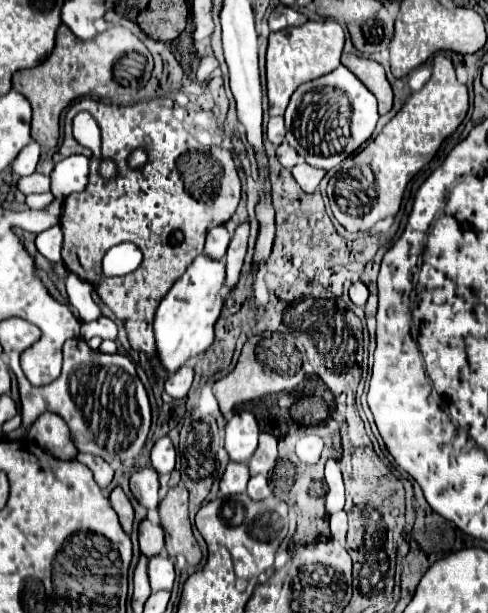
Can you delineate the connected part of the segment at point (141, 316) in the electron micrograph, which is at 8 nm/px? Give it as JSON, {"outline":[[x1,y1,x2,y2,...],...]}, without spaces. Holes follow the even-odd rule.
{"outline":[[84,97,68,109,64,119,64,143,54,155,54,161,62,161,74,153,92,157,90,149,70,139,72,119,76,113,88,111,102,131,102,159,112,159,118,167,118,175,104,179,98,171,100,161,92,159,86,191,66,197,62,213,64,265,80,279,94,283,102,267,102,257,110,247,124,241,140,247,144,255,140,267,126,277,104,279,98,287,98,295,112,313,124,321,132,349,146,353,148,359,158,357,152,323,160,299,184,273,184,267,204,251,206,233,216,225,224,225,234,215,242,191,232,153,224,147,192,149,190,135,174,117,172,109,174,101,168,97,156,97,136,105,112,105],[140,145,146,147,148,163,138,171,130,171,126,159]]}

